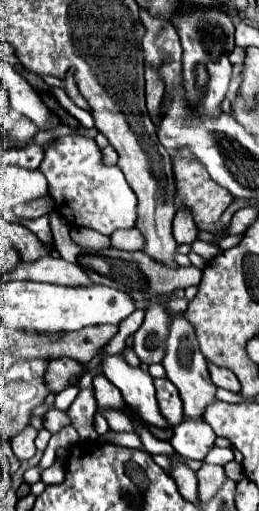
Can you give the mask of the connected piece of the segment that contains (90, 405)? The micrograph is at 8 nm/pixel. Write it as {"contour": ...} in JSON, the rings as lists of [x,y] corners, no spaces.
{"contour":[[[82,389],[68,409],[68,413],[72,415],[74,427],[76,427],[82,441],[97,441],[100,437],[93,426],[97,408],[93,389]]]}

